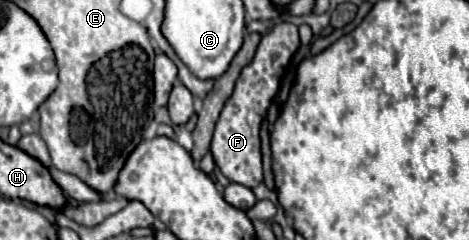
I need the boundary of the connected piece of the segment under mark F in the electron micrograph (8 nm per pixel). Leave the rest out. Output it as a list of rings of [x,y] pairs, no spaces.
[[[280,22],[272,26],[270,32],[262,34],[254,58],[246,64],[236,80],[232,96],[226,100],[220,118],[216,122],[212,138],[212,158],[220,172],[236,184],[254,188],[262,182],[262,152],[260,152],[260,124],[262,118],[280,88],[280,78],[290,64],[294,52],[300,46],[298,26],[290,22]]]

